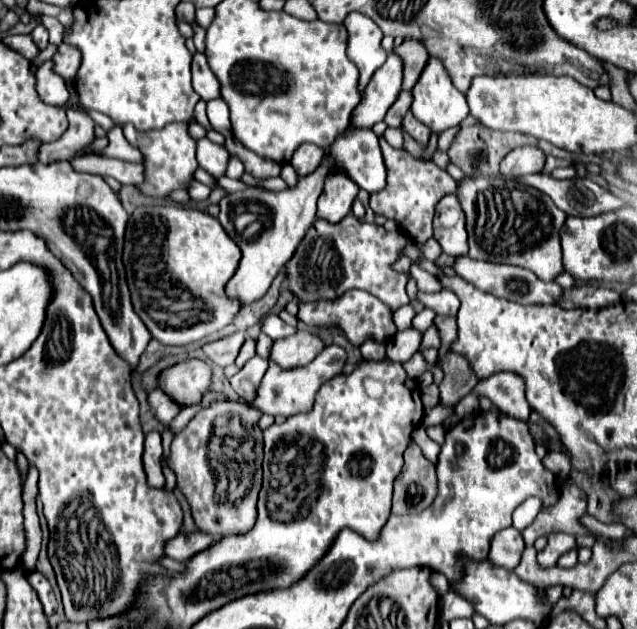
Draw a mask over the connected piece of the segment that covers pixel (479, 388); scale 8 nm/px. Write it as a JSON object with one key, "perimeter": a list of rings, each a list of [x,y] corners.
{"perimeter":[[[496,373],[488,379],[484,379],[482,383],[476,385],[474,393],[486,395],[500,411],[504,411],[510,417],[528,421],[530,417],[530,407],[526,403],[524,397],[524,379],[516,373]]]}

